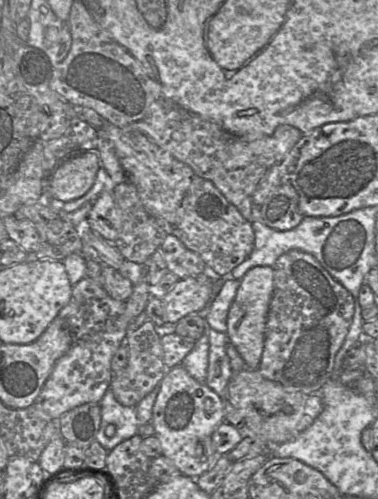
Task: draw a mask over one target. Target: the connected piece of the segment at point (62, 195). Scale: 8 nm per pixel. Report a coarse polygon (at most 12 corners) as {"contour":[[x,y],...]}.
{"contour":[[95,151],[63,160],[47,180],[47,196],[82,197],[100,167]]}

